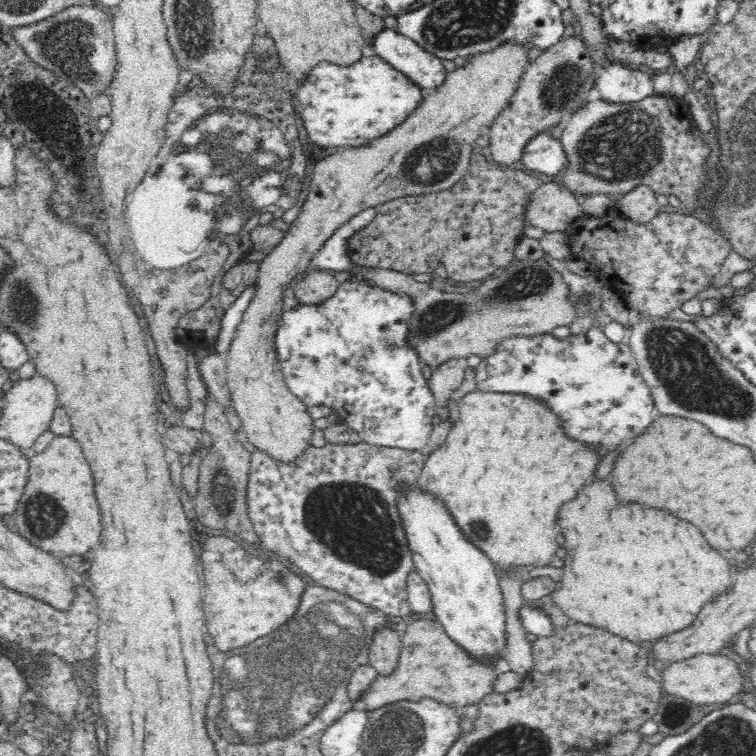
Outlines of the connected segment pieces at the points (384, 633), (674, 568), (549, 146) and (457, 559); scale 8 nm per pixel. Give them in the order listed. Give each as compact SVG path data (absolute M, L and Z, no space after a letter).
M392 628L375 629L368 659L379 676L390 676L398 668L402 648L401 637L402 635Z
M596 480L582 486L574 500L558 510L558 526L566 540L564 574L559 591L549 596L562 610L566 621L602 627L630 642L648 646L687 627L699 613L702 603L729 587L733 562L718 554L698 526L676 518L668 510L650 508L642 502L620 500L612 482Z
M547 133L538 134L526 144L521 161L531 171L555 176L570 164L562 141Z
M416 480L416 485L410 485L406 481L399 484L395 490L394 509L398 513L398 519L400 519L404 535L406 535L407 550L411 553L414 570L427 584L433 608L432 614L438 622L442 623L449 638L461 644L466 651L470 651L476 657L502 655L507 646L507 635L503 592L499 587L495 565L476 543L467 538L465 532L457 524L457 520L454 520L453 515L449 512L445 500L441 500L432 491L426 491L418 483Z

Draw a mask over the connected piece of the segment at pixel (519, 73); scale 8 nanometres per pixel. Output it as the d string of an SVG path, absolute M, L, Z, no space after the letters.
M504 40L500 46L488 52L470 55L462 66L456 67L452 72L446 71L444 82L436 86L434 92L426 93L420 106L398 128L378 140L372 140L366 146L348 148L314 166L309 193L300 208L300 214L284 229L282 242L263 254L256 280L256 294L238 325L234 340L223 354L233 407L240 418L241 430L254 449L266 452L276 462L292 464L305 454L308 446L312 446L312 428L318 425L308 414L306 404L287 389L276 360L273 342L278 318L284 310L282 290L289 287L292 280L308 268L313 254L324 246L337 228L355 214L401 196L433 193L454 186L470 167L475 152L472 146L476 144L478 136L486 133L508 105L510 98L514 97L530 64L528 54L532 48L531 42Z

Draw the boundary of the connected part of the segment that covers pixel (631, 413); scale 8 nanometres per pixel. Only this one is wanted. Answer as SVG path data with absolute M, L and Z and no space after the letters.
M590 327L585 334L564 339L555 338L552 333L532 338L508 338L500 342L498 350L482 359L474 370L478 388L486 391L522 391L534 395L554 406L554 410L570 422L570 434L578 434L578 438L586 438L586 442L606 442L606 448L618 446L618 450L622 450L624 444L629 444L628 438L634 438L653 420L655 404L638 370L632 347L624 342L609 341L603 329L598 327Z

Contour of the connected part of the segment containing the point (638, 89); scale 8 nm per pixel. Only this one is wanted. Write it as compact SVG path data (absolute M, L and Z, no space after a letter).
M608 65L598 69L595 90L610 102L636 102L655 96L652 72L627 66Z

